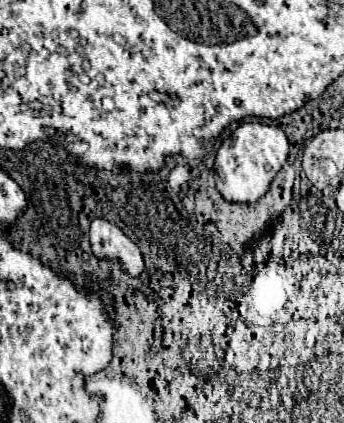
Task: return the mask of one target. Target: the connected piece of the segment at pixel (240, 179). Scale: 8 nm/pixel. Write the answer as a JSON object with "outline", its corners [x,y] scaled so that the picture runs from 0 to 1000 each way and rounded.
{"outline":[[[753,286],[701,291],[631,357],[625,371],[625,433],[631,452],[666,480],[741,485],[776,452],[805,404],[834,381],[840,333],[811,300],[765,296]]]}

